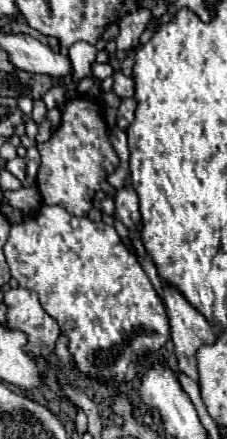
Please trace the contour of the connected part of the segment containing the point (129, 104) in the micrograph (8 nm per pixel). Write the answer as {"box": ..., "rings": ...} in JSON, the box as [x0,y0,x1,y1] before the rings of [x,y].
{"box":[117,98,137,130],"rings":[[[125,98],[119,106],[119,112],[117,112],[117,126],[121,130],[127,130],[129,124],[133,122],[135,118],[135,108],[137,108],[137,102],[133,98]]]}

